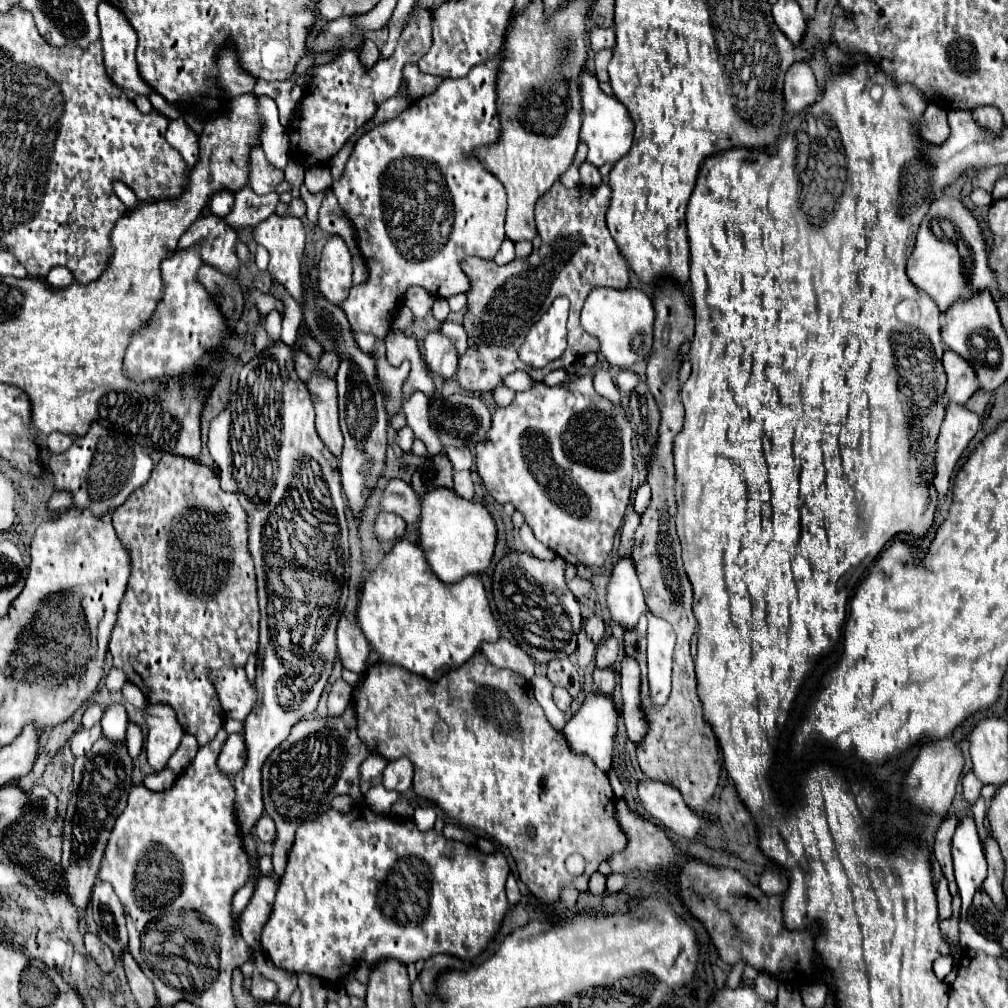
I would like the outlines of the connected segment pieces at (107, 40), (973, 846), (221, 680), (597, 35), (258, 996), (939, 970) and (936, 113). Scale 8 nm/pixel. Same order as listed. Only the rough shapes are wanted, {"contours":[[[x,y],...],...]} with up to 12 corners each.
{"contours":[[[110,3],[98,5],[104,65],[124,91],[150,95],[134,59],[136,31]],[[974,817],[958,823],[952,857],[967,920],[972,897],[986,877]],[[244,669],[214,670],[210,680],[226,717],[244,721],[256,687]],[[588,29],[592,51],[614,47],[614,29]],[[254,971],[252,991],[256,1001],[270,1003],[278,987]],[[952,955],[935,961],[933,971],[943,980],[952,971]],[[928,105],[920,121],[924,143],[942,145],[950,135],[946,111]]]}

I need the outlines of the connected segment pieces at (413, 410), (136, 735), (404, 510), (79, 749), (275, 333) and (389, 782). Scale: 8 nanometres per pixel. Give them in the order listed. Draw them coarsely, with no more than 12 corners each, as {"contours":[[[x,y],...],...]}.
{"contours":[[[412,391],[404,403],[406,425],[430,455],[442,453],[428,421],[428,397]],[[130,723],[126,747],[132,759],[138,759],[144,743],[142,731]],[[390,479],[380,509],[416,527],[420,497],[402,479]],[[100,725],[80,729],[70,737],[76,757],[86,755],[102,737]],[[278,311],[266,317],[264,325],[270,339],[280,337]],[[404,757],[390,761],[382,785],[404,793],[412,785],[412,763]]]}

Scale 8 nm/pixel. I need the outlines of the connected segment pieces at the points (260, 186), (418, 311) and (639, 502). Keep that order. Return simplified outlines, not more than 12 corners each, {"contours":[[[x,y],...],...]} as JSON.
{"contours":[[[252,145],[250,187],[258,195],[276,191],[284,173],[268,165],[260,145]],[[410,287],[404,303],[418,319],[430,313],[434,297],[424,287]],[[646,483],[635,493],[634,508],[639,517],[651,501]]]}

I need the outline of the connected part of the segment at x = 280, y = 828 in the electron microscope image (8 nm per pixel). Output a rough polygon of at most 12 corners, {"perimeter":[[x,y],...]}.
{"perimeter":[[354,707],[298,721],[262,767],[280,877],[300,825],[364,801]]}

